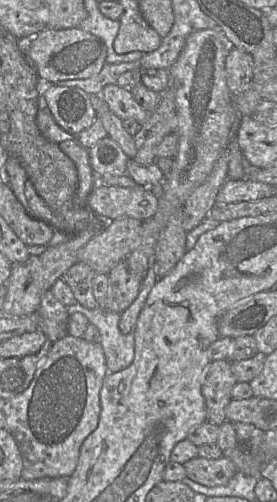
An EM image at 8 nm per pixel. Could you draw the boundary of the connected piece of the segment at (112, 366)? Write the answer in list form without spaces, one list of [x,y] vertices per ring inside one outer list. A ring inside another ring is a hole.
[[[78,302],[67,307],[68,313],[83,314],[95,325],[100,334],[100,344],[105,355],[108,373],[127,368],[134,360],[135,338],[133,333],[122,334],[119,330],[120,314],[101,308],[87,309]]]

